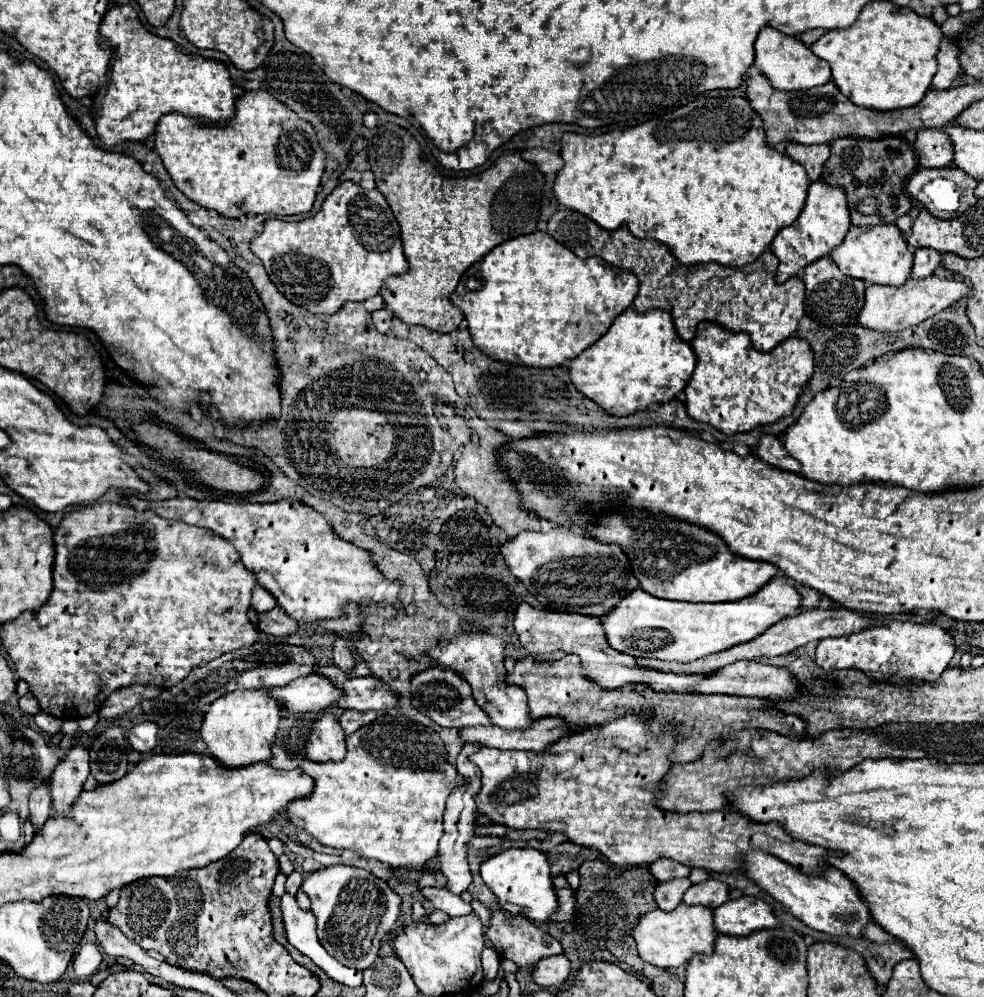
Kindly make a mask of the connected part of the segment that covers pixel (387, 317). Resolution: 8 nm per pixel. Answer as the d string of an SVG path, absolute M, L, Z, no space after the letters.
M375 310L371 312L371 318L373 318L373 324L379 328L379 332L389 332L391 328L391 312L389 310Z

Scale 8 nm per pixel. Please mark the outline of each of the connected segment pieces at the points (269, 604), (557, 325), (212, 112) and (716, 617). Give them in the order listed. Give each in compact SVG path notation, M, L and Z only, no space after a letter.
M257 586L257 588L253 590L251 604L253 604L253 608L255 608L257 612L267 612L267 610L271 610L271 608L275 608L275 606L277 606L277 602L275 602L273 594L271 594L271 592L267 592L267 590L265 590L265 588L261 588L261 586Z
M533 232L495 246L481 262L469 266L459 280L451 302L465 314L469 332L473 330L473 342L485 356L509 364L553 368L569 364L597 342L611 322L633 304L637 292L639 280L633 272L613 268L599 256L581 260L547 232Z
M113 6L103 16L101 34L117 46L109 82L99 90L93 104L97 134L107 146L125 140L145 142L155 132L159 118L171 110L211 122L229 122L235 116L237 96L229 70L221 60L187 54L177 42L149 32L131 6Z
M783 576L771 578L761 590L747 598L713 604L671 602L637 588L625 600L621 600L615 610L601 616L601 622L609 644L621 652L687 664L761 636L773 624L801 612L801 600L803 598L797 588L791 586Z

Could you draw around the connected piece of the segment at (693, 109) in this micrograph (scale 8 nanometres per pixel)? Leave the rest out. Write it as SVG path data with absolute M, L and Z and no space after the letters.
M727 98L727 104L729 106L715 106L715 108L687 104L687 106L681 106L681 108L669 112L669 118L653 118L653 120L647 120L647 122L627 128L627 130L611 130L611 132L595 134L595 136L585 136L585 134L577 134L577 132L563 134L561 156L565 160L565 166L559 170L555 186L553 186L557 200L561 204L565 204L567 208L589 216L605 230L617 230L619 226L625 224L633 236L651 238L651 240L657 240L657 242L669 246L673 250L673 254L677 256L677 260L683 260L683 264L717 262L721 266L745 266L745 264L753 262L771 244L771 240L775 238L775 234L781 228L785 228L797 220L799 212L803 210L803 204L807 198L807 188L809 188L811 180L807 178L807 172L805 172L805 168L801 168L801 164L795 164L787 154L781 154L773 146L767 144L763 120L751 108L747 98Z

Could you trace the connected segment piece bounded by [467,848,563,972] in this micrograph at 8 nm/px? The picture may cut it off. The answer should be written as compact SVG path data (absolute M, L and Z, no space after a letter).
M469 848L469 864L471 864L471 874L473 874L473 882L469 886L469 894L479 900L481 904L485 904L489 910L491 910L491 922L489 922L489 928L487 928L487 938L493 942L495 950L499 952L501 958L507 958L507 960L513 960L521 970L527 970L531 972L531 968L541 960L541 958L547 958L547 956L553 956L553 954L563 954L563 946L551 938L549 934L545 934L543 930L539 930L533 920L529 920L527 916L511 916L507 914L499 902L497 902L497 896L485 886L485 882L481 880L479 876L479 866L481 862L487 858L483 856L487 850L475 850L475 848Z

